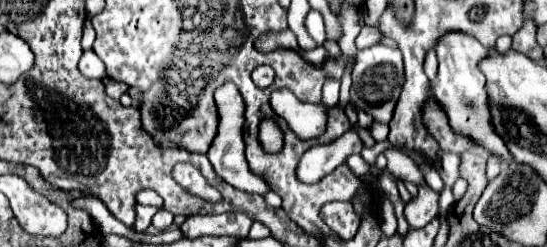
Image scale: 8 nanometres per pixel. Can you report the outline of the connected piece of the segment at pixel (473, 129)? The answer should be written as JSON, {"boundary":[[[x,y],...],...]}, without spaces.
{"boundary":[[[447,33],[437,43],[435,51],[439,59],[439,75],[431,91],[437,105],[443,109],[443,113],[447,113],[447,119],[451,121],[455,133],[471,135],[471,139],[477,141],[477,145],[485,147],[491,155],[497,155],[503,161],[513,161],[503,137],[499,137],[499,133],[495,133],[495,127],[491,125],[485,77],[479,71],[479,61],[487,57],[487,49],[479,41],[475,41],[475,37],[469,37],[465,33]]]}

